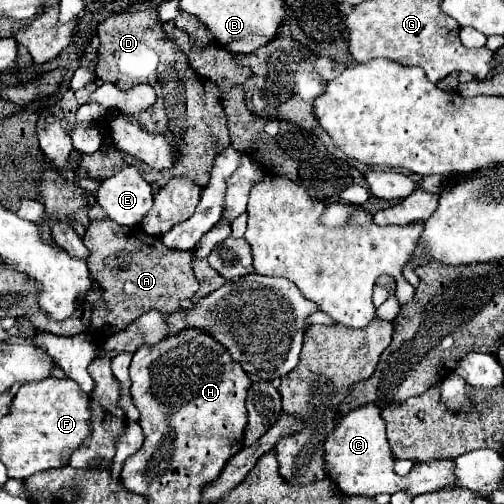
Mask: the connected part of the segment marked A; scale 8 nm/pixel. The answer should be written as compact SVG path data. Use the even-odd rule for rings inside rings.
M110 218L92 220L82 240L92 252L88 258L90 278L104 288L104 300L110 304L104 328L94 334L98 344L152 308L164 314L182 310L200 286L192 274L192 252L168 250L158 236L148 236L138 226L126 228Z

